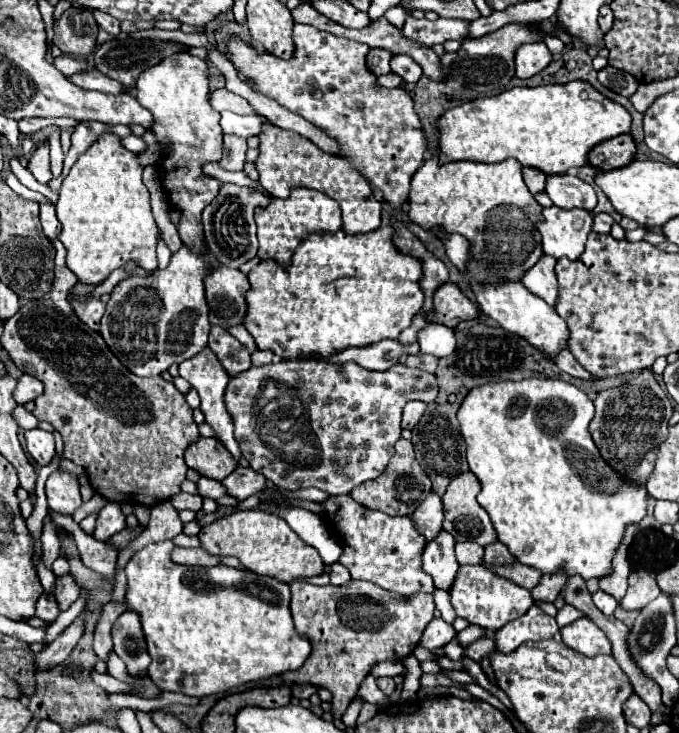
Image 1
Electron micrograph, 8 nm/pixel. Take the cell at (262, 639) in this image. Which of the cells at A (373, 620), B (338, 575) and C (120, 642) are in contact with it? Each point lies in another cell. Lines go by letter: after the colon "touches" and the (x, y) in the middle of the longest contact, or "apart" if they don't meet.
A: touches (297, 632)
B: apart
C: touches (143, 634)

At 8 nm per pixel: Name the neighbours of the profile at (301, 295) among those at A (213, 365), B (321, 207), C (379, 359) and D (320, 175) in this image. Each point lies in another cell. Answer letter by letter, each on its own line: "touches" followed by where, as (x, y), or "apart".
A: apart
B: touches (297, 247)
C: touches (364, 346)
D: touches (359, 234)

